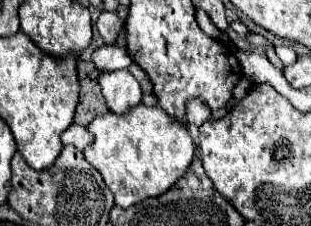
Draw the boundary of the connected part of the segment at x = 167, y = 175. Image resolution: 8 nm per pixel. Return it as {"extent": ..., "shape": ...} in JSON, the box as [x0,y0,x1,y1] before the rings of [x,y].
{"extent":[84,103,196,207],"shape":[[[144,103],[120,115],[106,111],[94,117],[86,129],[94,135],[92,145],[84,149],[86,161],[100,171],[118,207],[132,207],[142,199],[168,191],[184,175],[196,151],[190,133],[178,119],[172,119],[162,107],[148,107]]]}

